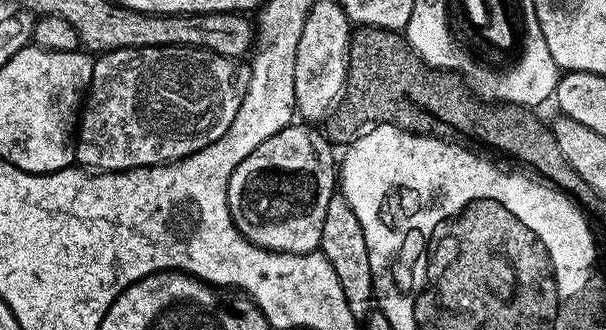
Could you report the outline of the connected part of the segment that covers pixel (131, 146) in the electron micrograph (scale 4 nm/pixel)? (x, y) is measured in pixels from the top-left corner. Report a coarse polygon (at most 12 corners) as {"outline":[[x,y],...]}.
{"outline":[[203,48],[95,59],[74,159],[123,172],[232,126],[249,67]]}

